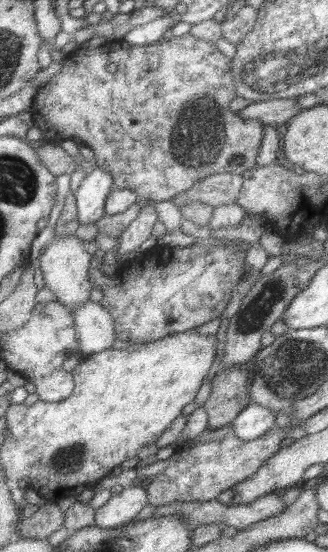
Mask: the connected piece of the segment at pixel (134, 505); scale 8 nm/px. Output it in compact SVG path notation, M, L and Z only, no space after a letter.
M145 484L130 486L120 493L111 495L105 505L95 514L96 525L102 528L116 528L136 520L142 508L150 503Z

